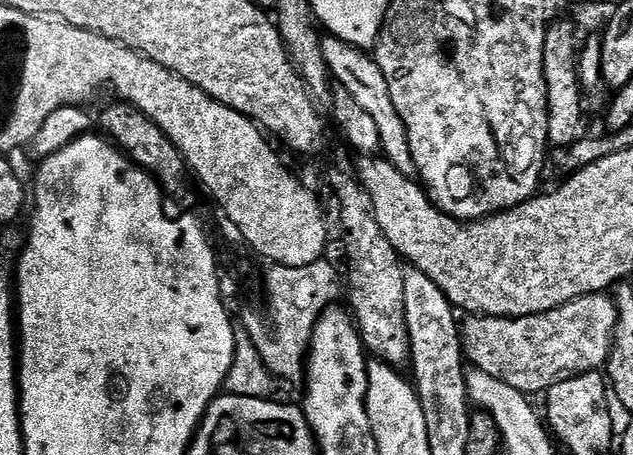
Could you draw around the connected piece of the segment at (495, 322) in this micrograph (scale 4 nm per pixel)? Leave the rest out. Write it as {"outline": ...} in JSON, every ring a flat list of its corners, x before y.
{"outline":[[601,293,598,295,583,295,566,305,562,305,558,309,550,309,546,313,538,313,530,317,503,319,502,317,494,317,493,315,472,315,465,319,468,320,463,320,462,323,462,346,467,362,477,371,490,373,490,377,498,377,498,381,510,385,510,389,518,389,523,395,536,397,539,391,540,394,548,392,559,379,583,375,585,371,600,371,607,364,608,354,612,352,612,338,614,337,614,329,616,328,616,305,607,294]]}

